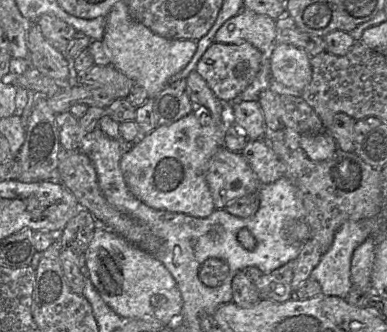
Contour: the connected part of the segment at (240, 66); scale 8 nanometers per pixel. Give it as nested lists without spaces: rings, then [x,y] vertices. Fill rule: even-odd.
[[[213,42],[199,60],[196,71],[222,102],[231,102],[253,81],[260,69],[263,54],[252,44],[224,44]]]

